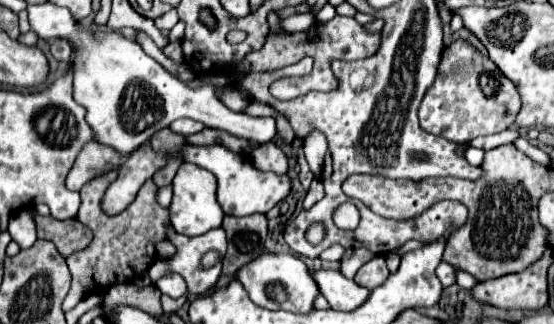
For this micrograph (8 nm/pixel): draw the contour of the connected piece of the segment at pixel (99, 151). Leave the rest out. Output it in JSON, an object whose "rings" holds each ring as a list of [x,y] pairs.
{"rings":[[[91,141],[81,149],[71,173],[67,175],[67,187],[73,191],[79,191],[87,181],[91,181],[91,177],[121,169],[121,165],[129,157],[131,157],[131,153],[121,155],[121,153],[115,153],[113,149],[109,149],[107,145]]]}

